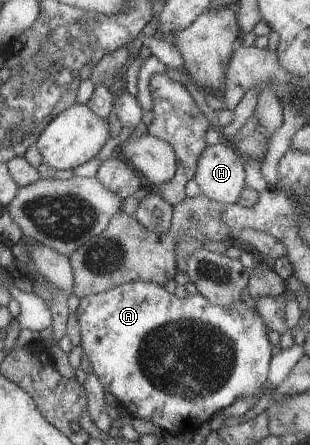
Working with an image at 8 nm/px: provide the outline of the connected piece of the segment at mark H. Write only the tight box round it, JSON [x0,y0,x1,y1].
[193,142,245,204]

